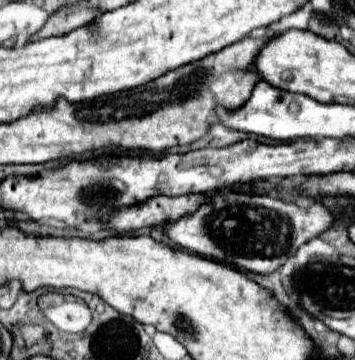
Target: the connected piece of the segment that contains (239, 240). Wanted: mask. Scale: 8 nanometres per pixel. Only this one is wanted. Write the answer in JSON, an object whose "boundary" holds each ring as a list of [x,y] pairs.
{"boundary":[[[217,193],[211,203],[203,203],[195,215],[185,215],[179,221],[165,225],[167,235],[179,247],[189,253],[215,259],[219,263],[235,265],[243,271],[253,273],[273,273],[279,269],[295,251],[327,231],[337,215],[327,209],[323,203],[295,205],[269,195],[251,195],[251,193]]]}

